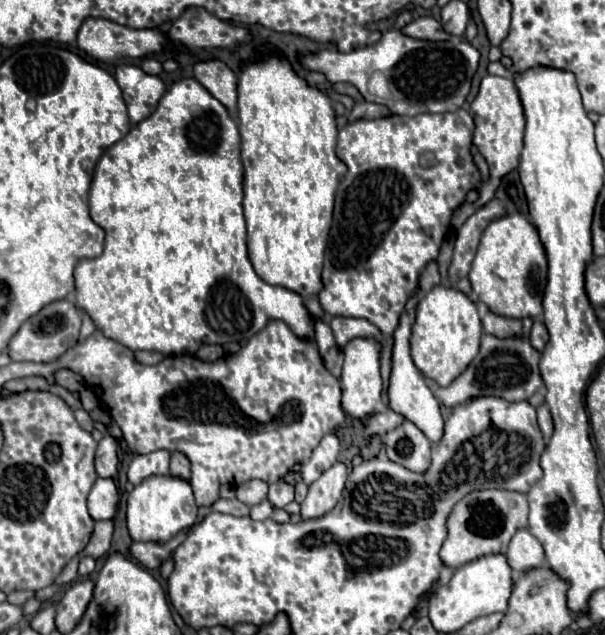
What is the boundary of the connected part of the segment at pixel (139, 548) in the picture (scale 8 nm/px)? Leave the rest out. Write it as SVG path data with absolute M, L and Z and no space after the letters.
M189 528L183 530L179 536L171 538L169 542L165 544L157 544L157 542L133 542L129 546L129 554L133 560L137 560L141 566L145 566L147 570L155 570L159 568L171 554L173 550L185 540Z

